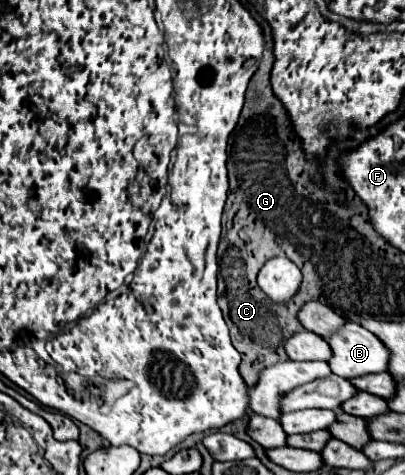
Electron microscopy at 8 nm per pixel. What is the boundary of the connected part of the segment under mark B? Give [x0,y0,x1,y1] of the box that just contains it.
[329,322,389,378]

